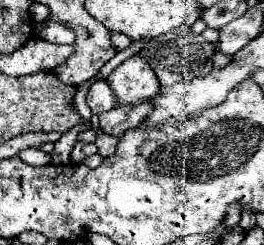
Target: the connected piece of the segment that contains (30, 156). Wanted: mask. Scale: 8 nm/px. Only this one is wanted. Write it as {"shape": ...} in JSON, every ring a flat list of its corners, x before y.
{"shape":[[26,149,26,151,20,151,18,155,22,161,32,163,32,165,48,165,50,163,50,155,42,153,40,149]]}

